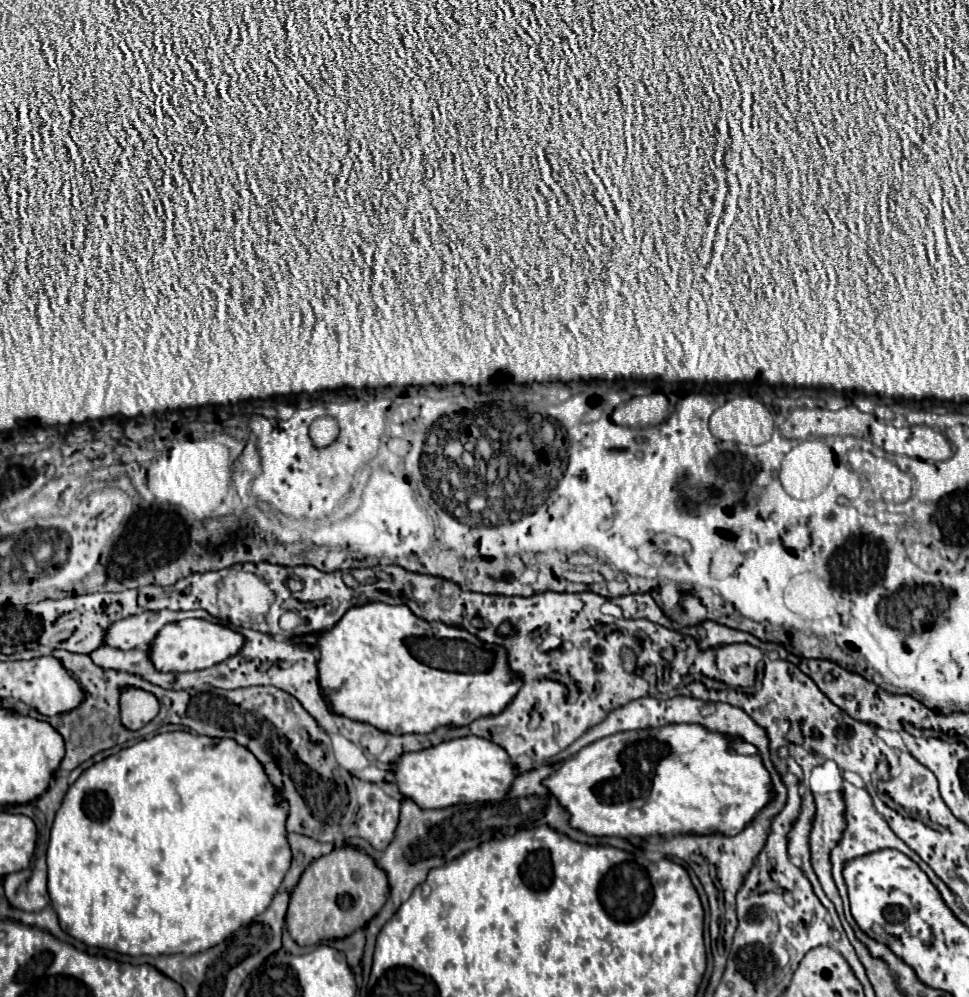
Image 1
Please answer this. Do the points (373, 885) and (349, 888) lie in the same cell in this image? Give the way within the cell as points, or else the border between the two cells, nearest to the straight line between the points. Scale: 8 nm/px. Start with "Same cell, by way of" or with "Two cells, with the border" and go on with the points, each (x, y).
Same cell, by way of (361, 885)

